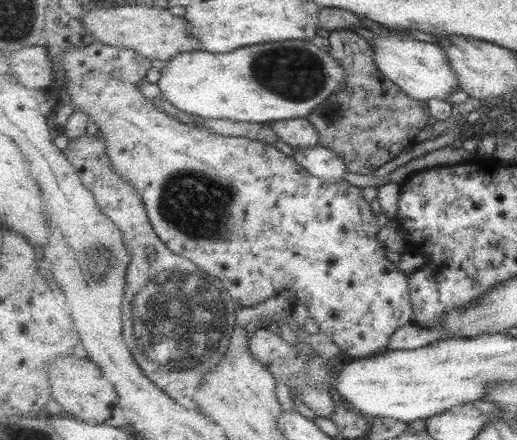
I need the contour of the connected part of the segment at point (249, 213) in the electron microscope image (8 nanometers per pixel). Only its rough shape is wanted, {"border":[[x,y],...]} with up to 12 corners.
{"border":[[67,50],[162,242],[237,304],[281,292],[347,354],[415,323],[363,189],[189,126],[153,68]]}

